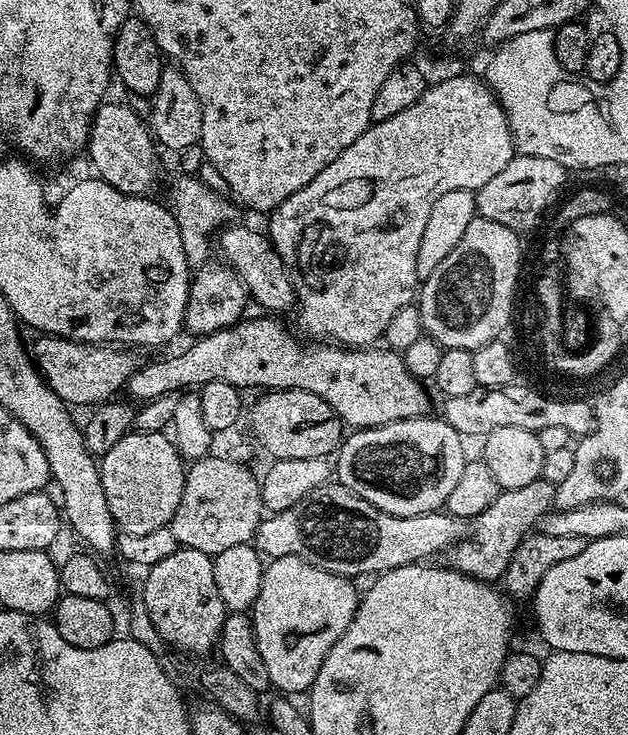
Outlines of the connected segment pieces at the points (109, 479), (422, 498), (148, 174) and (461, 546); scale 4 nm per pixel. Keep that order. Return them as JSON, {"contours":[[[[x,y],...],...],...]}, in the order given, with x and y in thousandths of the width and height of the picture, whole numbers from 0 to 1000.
{"contours":[[[[204,586],[191,600],[174,610],[158,627],[162,667],[169,667],[169,683],[182,705],[186,720],[201,727],[239,727],[239,721],[266,718],[290,679],[295,627],[287,624],[287,614],[260,586]]],[[[667,566],[549,592],[532,620],[533,652],[615,699],[658,702],[705,693],[739,638],[742,599],[705,569],[688,570]]],[[[177,139],[161,141],[153,159],[146,162],[146,176],[137,197],[137,212],[146,216],[146,223],[153,227],[151,238],[158,244],[167,245],[194,264],[240,268],[242,254],[248,250],[248,207],[252,208],[250,197],[225,156],[197,139],[194,141],[177,141]]],[[[861,652],[838,661],[801,665],[796,675],[787,678],[787,683],[774,688],[774,694],[768,694],[768,699],[753,703],[748,709],[752,720],[747,724],[744,721],[742,728],[726,736],[717,751],[718,771],[728,778],[752,784],[756,789],[795,790],[803,782],[806,770],[812,770],[812,759],[818,759],[818,748],[825,748],[836,729],[852,717],[857,705],[881,695],[887,684],[885,669],[887,660]]]]}

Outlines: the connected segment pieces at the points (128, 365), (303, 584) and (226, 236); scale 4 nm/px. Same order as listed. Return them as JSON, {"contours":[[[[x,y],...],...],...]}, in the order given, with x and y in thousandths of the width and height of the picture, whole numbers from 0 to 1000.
{"contours":[[[[64,454],[56,460],[57,469],[49,469],[48,479],[57,499],[64,502],[64,510],[76,521],[80,531],[86,531],[86,536],[92,536],[92,541],[99,541],[110,552],[154,552],[177,546],[186,537],[183,533],[202,524],[220,499],[218,480],[191,471],[131,468],[126,463],[105,463],[75,454]]],[[[443,756],[422,766],[417,797],[398,837],[404,868],[411,873],[411,890],[417,890],[417,906],[424,906],[424,913],[430,916],[433,936],[441,943],[489,943],[495,937],[519,890],[525,890],[532,873],[551,863],[567,834],[568,820],[570,808],[556,785],[525,781],[525,776],[513,776],[473,756]]],[[[363,307],[349,317],[350,343],[355,358],[373,366],[382,374],[389,390],[395,393],[396,404],[416,414],[419,423],[427,427],[452,427],[457,419],[463,420],[471,411],[471,396],[452,367],[449,351],[433,336],[432,327],[419,314],[406,316],[401,310],[376,310]]]]}

